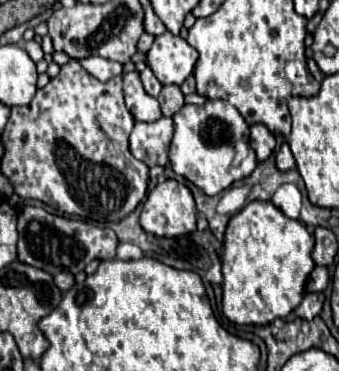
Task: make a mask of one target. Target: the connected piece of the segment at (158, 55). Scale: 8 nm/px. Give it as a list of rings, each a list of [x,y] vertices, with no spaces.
[[[165,31],[165,33],[159,35],[159,37],[155,37],[153,47],[147,51],[147,65],[151,67],[151,71],[155,73],[155,77],[157,77],[163,85],[183,85],[183,81],[193,75],[197,59],[199,59],[197,51],[195,51],[183,37],[173,35],[173,33],[169,33],[169,31]]]

